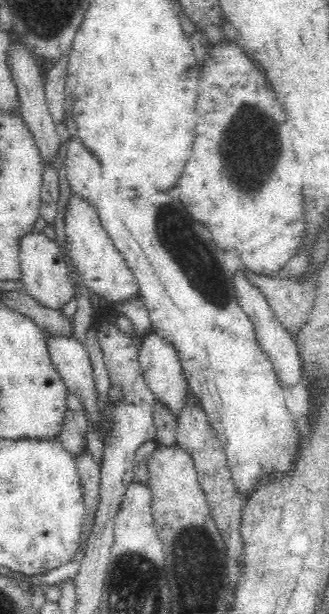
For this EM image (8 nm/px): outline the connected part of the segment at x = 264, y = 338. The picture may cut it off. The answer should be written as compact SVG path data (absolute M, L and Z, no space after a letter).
M235 271L233 279L238 304L249 316L249 319L254 325L255 335L260 344L260 349L262 349L272 361L279 380L284 382L286 386L296 386L296 384L302 380L304 374L302 374L302 360L300 360L300 354L298 354L298 346L296 346L295 337L287 330L287 328L282 326L278 317L269 307L264 294L244 277L242 271Z

